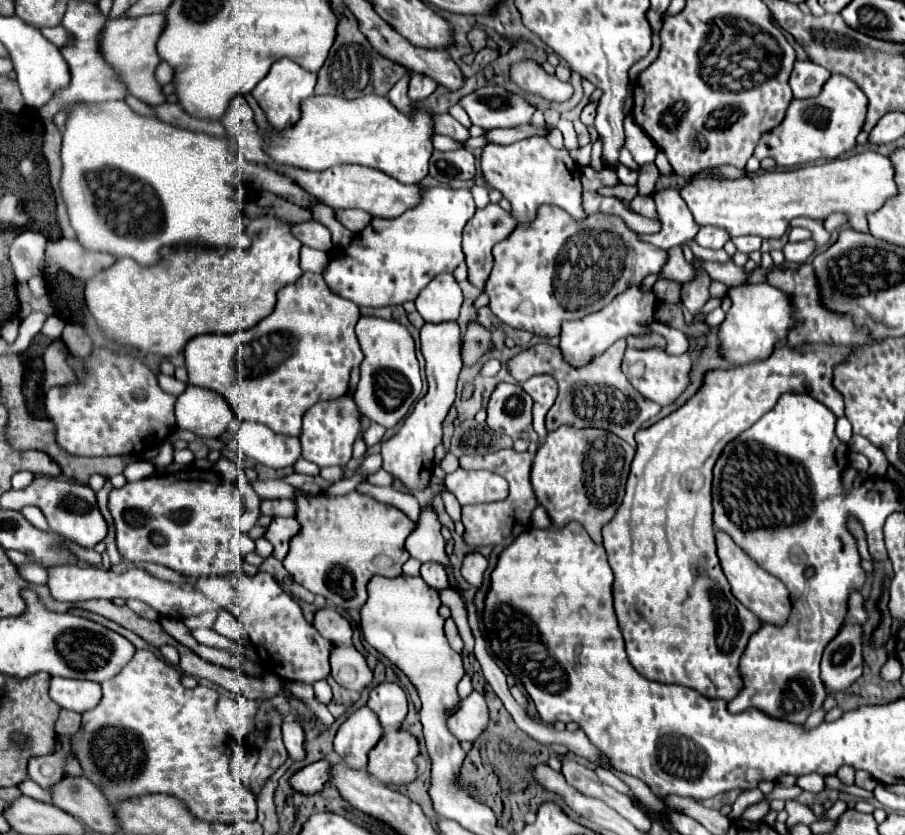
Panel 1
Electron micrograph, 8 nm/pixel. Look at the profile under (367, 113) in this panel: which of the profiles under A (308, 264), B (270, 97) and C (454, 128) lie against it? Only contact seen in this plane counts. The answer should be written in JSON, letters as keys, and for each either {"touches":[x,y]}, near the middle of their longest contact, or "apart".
{"A":"apart","B":{"touches":[298,117]},"C":{"touches":[433,123]}}

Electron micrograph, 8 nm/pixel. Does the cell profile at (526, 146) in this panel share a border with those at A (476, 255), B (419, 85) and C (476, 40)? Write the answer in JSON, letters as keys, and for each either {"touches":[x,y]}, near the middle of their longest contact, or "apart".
{"A":{"touches":[513,218]},"B":"apart","C":"apart"}

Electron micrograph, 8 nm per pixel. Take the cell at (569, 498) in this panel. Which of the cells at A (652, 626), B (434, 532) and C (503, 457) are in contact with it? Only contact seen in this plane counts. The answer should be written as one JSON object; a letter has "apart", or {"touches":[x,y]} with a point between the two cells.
{"A":{"touches":[622,498]},"B":"apart","C":{"touches":[530,481]}}

